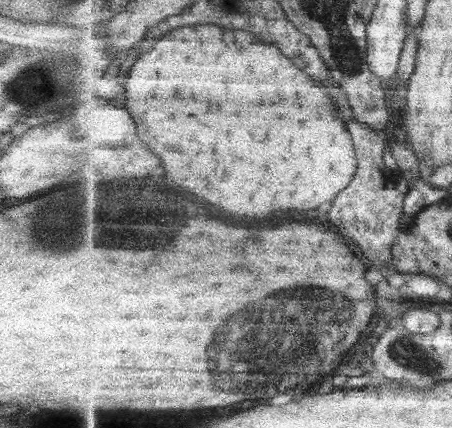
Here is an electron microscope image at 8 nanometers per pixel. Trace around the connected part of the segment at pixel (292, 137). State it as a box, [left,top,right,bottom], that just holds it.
[128,25,359,222]

